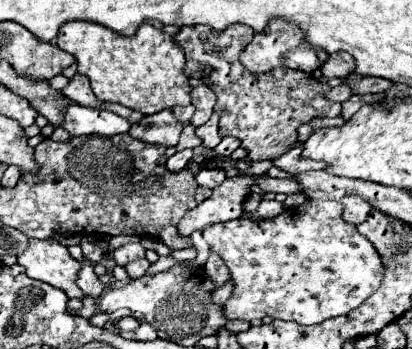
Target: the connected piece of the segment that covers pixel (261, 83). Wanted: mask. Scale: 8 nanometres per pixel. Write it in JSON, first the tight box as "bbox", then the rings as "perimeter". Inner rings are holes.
{"bbox":[174,25,342,161],"perimeter":[[[190,25],[190,27],[182,27],[180,33],[174,39],[186,53],[186,73],[188,73],[188,77],[204,79],[208,83],[208,87],[218,97],[216,111],[220,113],[220,135],[222,137],[232,135],[232,137],[240,139],[242,149],[248,151],[250,161],[274,161],[296,145],[296,141],[298,141],[296,129],[302,123],[308,123],[314,117],[338,117],[338,115],[342,115],[342,105],[334,103],[326,97],[328,91],[332,89],[328,83],[322,83],[322,81],[314,79],[306,71],[296,71],[296,69],[288,69],[288,67],[276,67],[268,73],[248,71],[240,63],[238,55],[244,51],[244,47],[252,39],[252,35],[254,35],[252,29],[248,29],[246,25],[230,25],[224,31],[214,31],[208,25]]]}

